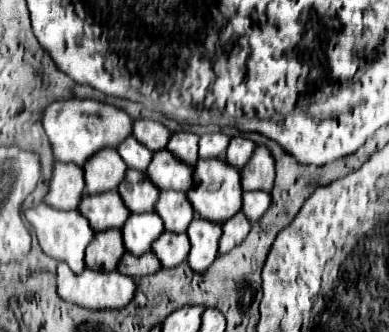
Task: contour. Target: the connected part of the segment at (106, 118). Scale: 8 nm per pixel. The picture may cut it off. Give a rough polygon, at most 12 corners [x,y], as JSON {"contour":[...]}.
{"contour":[[95,99],[45,111],[57,161],[85,165],[117,149],[133,119]]}

